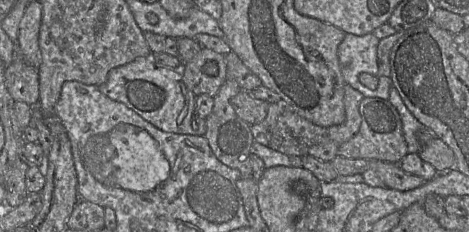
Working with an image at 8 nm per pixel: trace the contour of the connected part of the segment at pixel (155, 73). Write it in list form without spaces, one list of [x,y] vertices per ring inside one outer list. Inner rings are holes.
[[[150,56],[140,57],[128,64],[112,69],[107,80],[98,86],[112,100],[133,110],[156,128],[170,133],[203,136],[206,120],[197,116],[195,95],[183,82],[180,70],[157,67]]]

